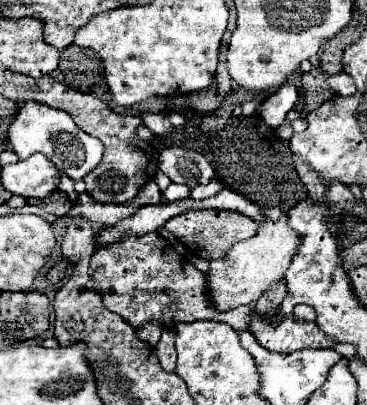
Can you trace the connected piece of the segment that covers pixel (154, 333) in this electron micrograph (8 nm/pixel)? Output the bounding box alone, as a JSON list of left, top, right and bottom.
[135,321,161,347]

